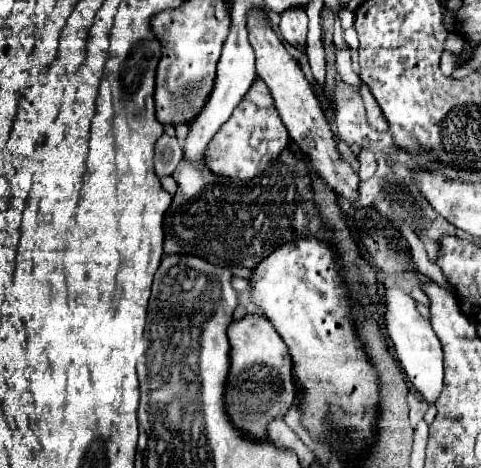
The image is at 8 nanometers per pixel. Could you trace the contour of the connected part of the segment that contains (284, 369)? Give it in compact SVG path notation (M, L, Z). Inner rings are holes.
M249 313L239 321L231 323L231 329L227 331L231 341L231 377L227 385L227 413L235 417L235 425L239 429L245 429L249 437L267 437L267 423L273 417L285 415L287 407L297 397L297 383L293 379L293 359L283 343L281 335L273 327L273 323L257 313Z

